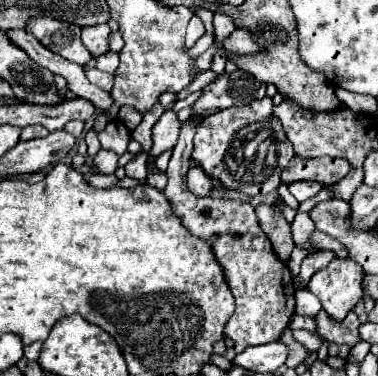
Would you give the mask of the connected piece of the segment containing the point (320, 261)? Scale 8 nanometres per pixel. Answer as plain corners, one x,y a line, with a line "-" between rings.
315,251
315,253
311,253
311,255
301,263
301,273
299,273
301,285
305,287
305,285
309,283
309,279
311,279
311,275
313,275
315,271
323,269
333,257
335,257
335,253
331,253
331,251

